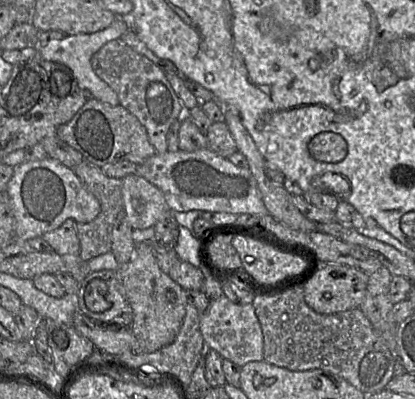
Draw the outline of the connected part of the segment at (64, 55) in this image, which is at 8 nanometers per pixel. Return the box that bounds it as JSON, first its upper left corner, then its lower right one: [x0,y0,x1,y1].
[36,17,130,106]

